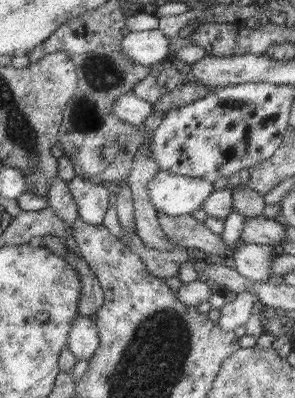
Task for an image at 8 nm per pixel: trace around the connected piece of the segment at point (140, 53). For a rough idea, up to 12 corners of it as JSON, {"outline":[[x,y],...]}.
{"outline":[[160,29],[129,32],[120,49],[151,66],[169,58]]}

